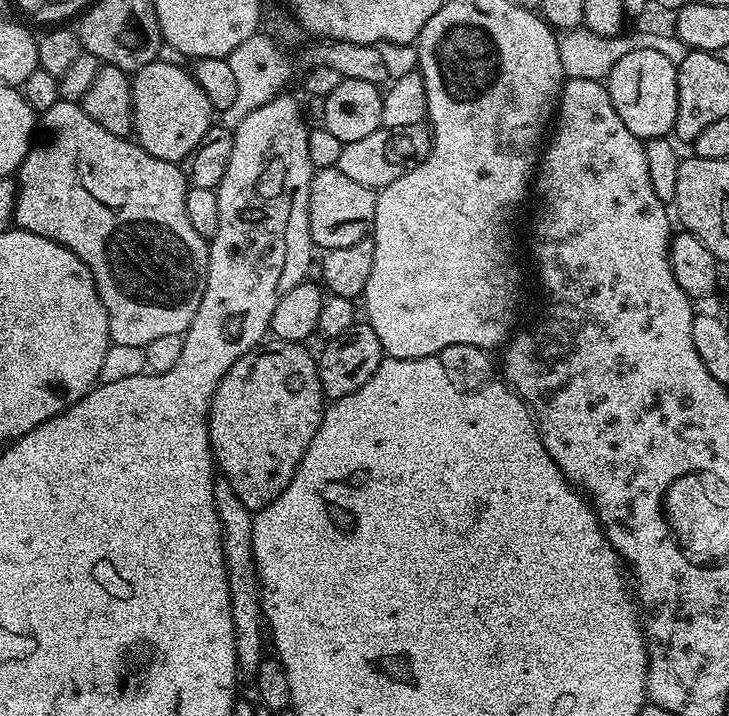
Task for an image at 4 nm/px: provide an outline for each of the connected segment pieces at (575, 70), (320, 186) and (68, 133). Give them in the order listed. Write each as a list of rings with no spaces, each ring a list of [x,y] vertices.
[[[581,26],[565,31],[558,39],[558,54],[562,58],[562,66],[564,67],[564,75],[568,78],[590,78],[601,82],[607,81],[610,70],[614,70],[614,66],[622,59],[622,54],[630,54],[633,50],[655,50],[660,54],[664,54],[666,58],[674,65],[680,64],[689,49],[678,39],[673,33],[660,34],[658,32],[636,32],[632,35],[628,32],[616,36],[602,36],[592,32],[589,28]]]
[[[336,167],[319,169],[310,182],[310,202],[308,203],[313,245],[320,250],[338,246],[354,246],[354,242],[369,235],[376,217],[377,195],[377,189],[353,182]]]
[[[59,100],[50,110],[46,110],[38,120],[38,143],[29,148],[26,158],[18,169],[18,191],[16,194],[15,227],[25,228],[28,232],[42,234],[42,238],[50,238],[62,246],[66,246],[90,270],[96,283],[98,298],[102,298],[102,306],[106,306],[108,325],[112,335],[111,343],[118,346],[138,346],[154,342],[154,338],[163,338],[165,334],[183,334],[188,331],[190,322],[196,317],[198,302],[202,302],[202,294],[206,290],[206,274],[208,273],[208,246],[209,241],[204,240],[194,230],[190,217],[186,214],[186,194],[189,190],[188,179],[184,177],[184,170],[180,164],[171,164],[162,158],[154,158],[154,154],[141,148],[135,139],[118,134],[110,134],[94,122],[94,118],[87,116],[79,103],[70,100]]]

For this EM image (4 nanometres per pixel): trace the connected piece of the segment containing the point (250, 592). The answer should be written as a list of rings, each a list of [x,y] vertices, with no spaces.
[[[215,477],[214,482],[215,513],[218,514],[223,564],[227,568],[227,589],[230,590],[231,617],[234,621],[237,671],[239,677],[250,684],[255,681],[258,666],[264,659],[264,619],[256,563],[253,560],[253,513],[243,505],[225,478]]]

